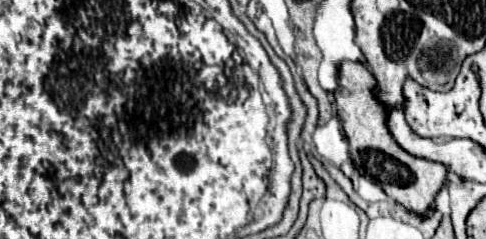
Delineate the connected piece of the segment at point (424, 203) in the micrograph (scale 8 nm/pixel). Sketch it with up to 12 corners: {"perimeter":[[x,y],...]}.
{"perimeter":[[343,63],[337,115],[361,173],[425,217],[449,169],[401,149],[363,63]]}

